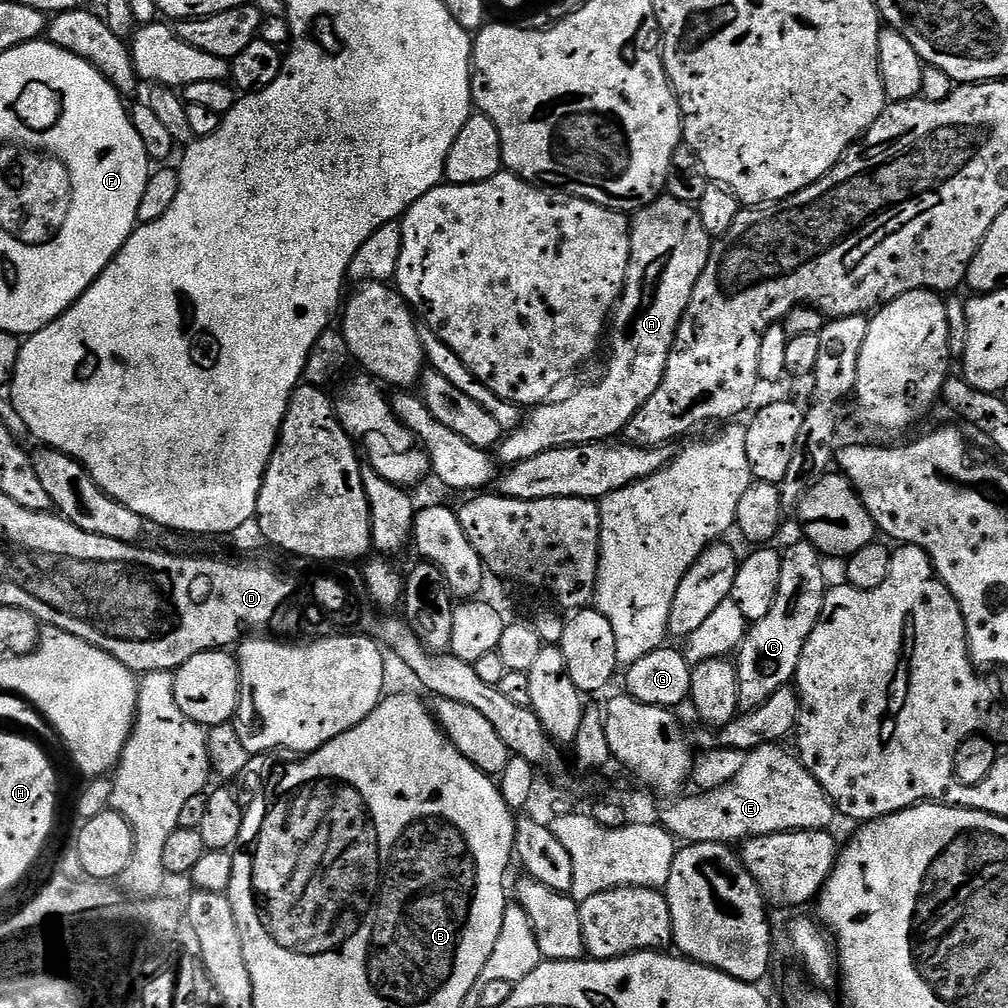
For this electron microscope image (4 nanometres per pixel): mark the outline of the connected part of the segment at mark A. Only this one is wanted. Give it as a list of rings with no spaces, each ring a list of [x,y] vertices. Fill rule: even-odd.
[[[667,194],[639,209],[630,227],[630,262],[624,291],[610,317],[610,331],[606,336],[608,365],[604,373],[592,385],[584,384],[561,400],[552,398],[535,405],[529,411],[532,413],[529,416],[527,413],[520,425],[496,445],[494,456],[501,465],[514,465],[551,448],[611,441],[623,433],[630,418],[634,418],[634,414],[650,402],[654,390],[662,386],[676,331],[686,314],[690,294],[694,294],[694,286],[698,286],[698,278],[702,278],[702,270],[706,270],[714,240],[693,205]]]

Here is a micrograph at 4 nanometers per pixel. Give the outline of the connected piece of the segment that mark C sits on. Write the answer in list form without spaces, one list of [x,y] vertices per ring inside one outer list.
[[[807,542],[792,544],[783,553],[782,578],[778,582],[778,594],[770,614],[755,621],[747,629],[744,640],[735,653],[734,663],[738,670],[738,698],[744,710],[755,710],[774,694],[783,684],[792,684],[796,679],[798,662],[810,630],[814,630],[824,605],[824,568],[822,557],[814,545]]]

